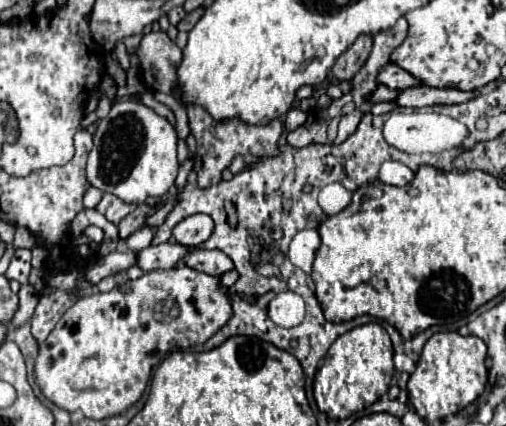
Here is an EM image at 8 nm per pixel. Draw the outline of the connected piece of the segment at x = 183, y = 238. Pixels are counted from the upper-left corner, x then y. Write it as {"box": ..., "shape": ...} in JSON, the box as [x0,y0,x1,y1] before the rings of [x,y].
{"box":[173,215,213,247],"shape":[[[191,215],[173,227],[173,237],[179,245],[197,247],[199,241],[207,241],[213,233],[213,221],[209,215]]]}

